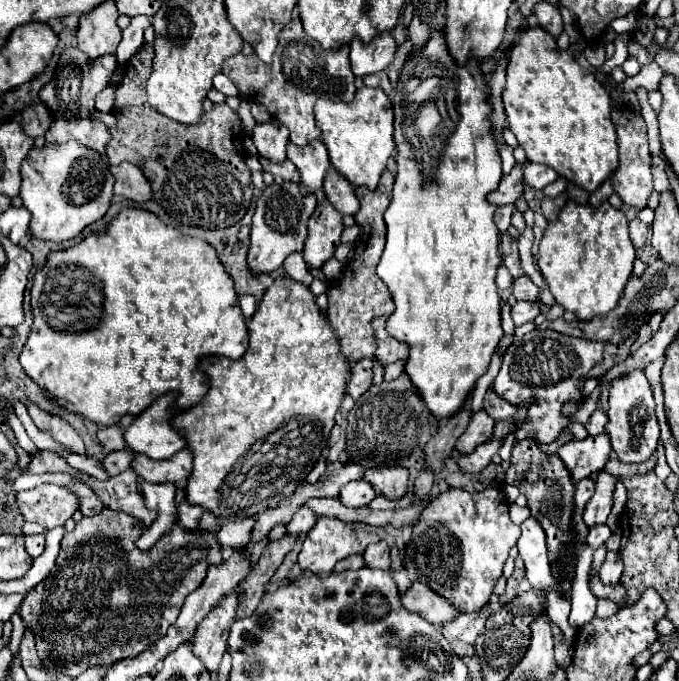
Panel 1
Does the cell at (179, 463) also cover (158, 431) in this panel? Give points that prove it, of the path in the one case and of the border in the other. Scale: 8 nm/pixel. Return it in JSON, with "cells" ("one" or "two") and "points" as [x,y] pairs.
{"cells":"two","points":[[135,455],[144,455],[152,460],[162,461],[171,458],[176,452],[186,447]]}

